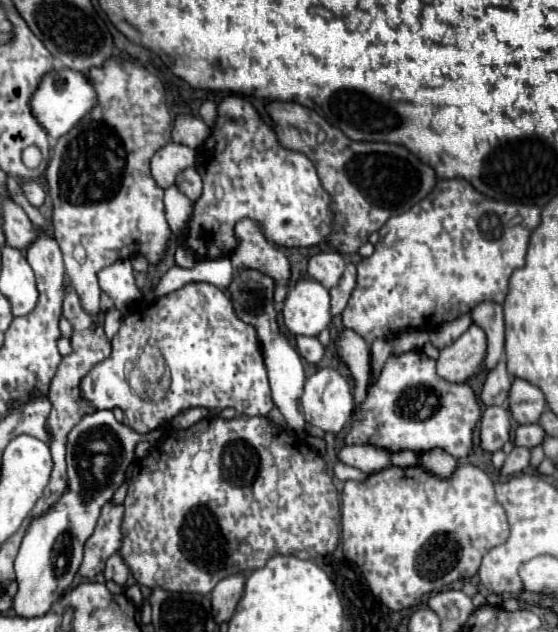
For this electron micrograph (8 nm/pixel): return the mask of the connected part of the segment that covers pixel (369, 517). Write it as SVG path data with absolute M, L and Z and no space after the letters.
M461 464L457 468L457 472L453 476L449 476L449 480L441 480L439 476L433 476L429 472L425 472L423 468L417 466L415 474L409 476L405 474L403 468L397 468L397 466L391 466L391 468L385 468L381 472L375 472L371 474L367 480L363 482L345 482L345 488L343 488L343 504L341 504L341 514L343 514L343 554L357 562L363 570L363 576L371 588L371 592L391 610L403 610L403 608L411 608L417 604L417 600L423 596L423 594L431 594L431 592L441 592L441 590L449 590L449 588L455 588L461 584L461 580L469 580L471 576L477 574L479 570L479 564L481 564L481 558L483 554L487 554L491 548L503 544L509 536L509 524L507 524L507 518L505 518L505 510L503 506L497 502L495 498L495 490L493 490L493 482L489 480L489 476L477 468L477 466L471 466L471 464Z

